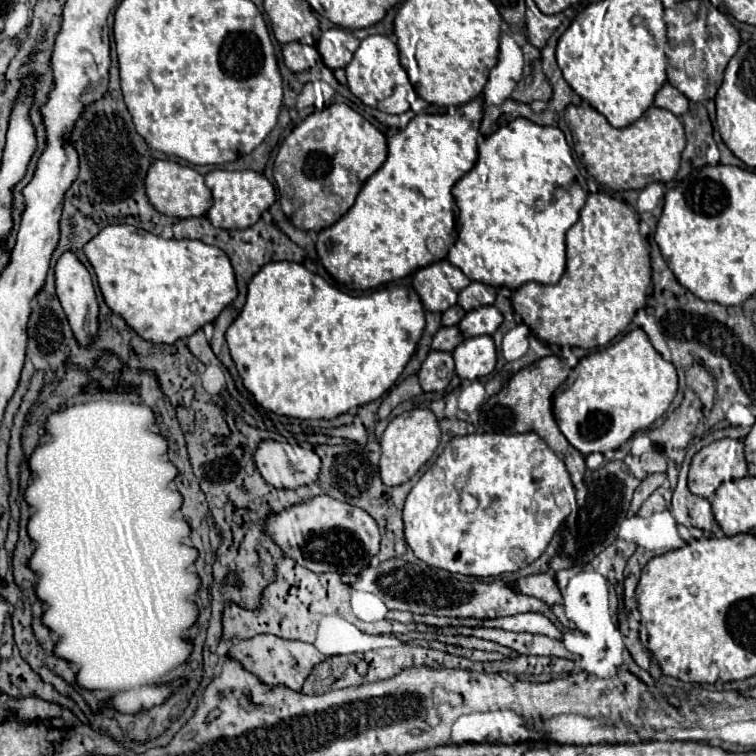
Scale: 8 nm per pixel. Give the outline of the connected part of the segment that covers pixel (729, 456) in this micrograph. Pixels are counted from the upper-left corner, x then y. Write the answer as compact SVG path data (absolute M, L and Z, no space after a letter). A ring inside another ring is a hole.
M719 439L693 455L689 467L689 491L711 499L723 481L747 475L743 445L737 439Z

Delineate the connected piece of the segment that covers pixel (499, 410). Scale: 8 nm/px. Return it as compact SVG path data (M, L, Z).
M543 357L535 363L531 363L529 367L521 369L519 373L515 373L509 383L493 397L489 397L483 407L481 407L481 419L479 425L483 427L485 433L537 433L565 463L571 481L579 483L583 479L585 473L585 459L583 455L565 439L565 435L561 435L557 421L553 417L553 405L551 405L551 397L553 391L567 379L569 369L565 367L565 363L559 357Z

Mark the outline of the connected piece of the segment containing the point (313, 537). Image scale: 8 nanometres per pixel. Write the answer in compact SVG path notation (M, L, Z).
M317 495L309 503L293 505L267 521L267 533L283 553L313 573L361 573L371 557L379 553L381 533L377 521L363 509L337 501L329 495Z

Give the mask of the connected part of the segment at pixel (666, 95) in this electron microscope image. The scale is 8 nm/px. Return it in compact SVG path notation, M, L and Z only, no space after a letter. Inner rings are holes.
M665 83L661 91L655 95L655 105L675 115L683 115L689 109L689 99L681 91L677 91L671 83Z

